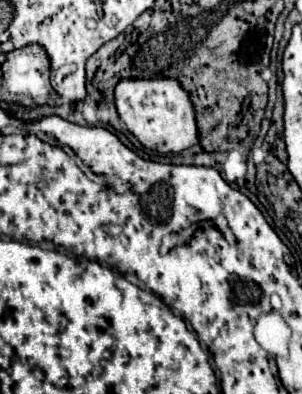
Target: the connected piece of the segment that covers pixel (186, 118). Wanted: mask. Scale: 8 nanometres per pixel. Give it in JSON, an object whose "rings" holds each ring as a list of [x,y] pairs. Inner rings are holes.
{"rings":[[[172,78],[120,80],[118,86],[114,88],[114,96],[120,120],[144,148],[156,150],[160,154],[172,154],[182,152],[200,142],[192,100],[178,80]]]}

